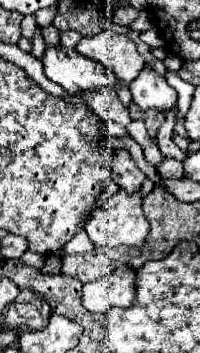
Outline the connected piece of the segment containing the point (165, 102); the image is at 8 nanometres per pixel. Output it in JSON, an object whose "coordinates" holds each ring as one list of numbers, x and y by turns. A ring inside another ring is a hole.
{"coordinates":[[149,64,143,66,141,74,129,84,133,102,141,108,159,108,161,112,177,104,177,92,167,84,165,76,157,74]]}

